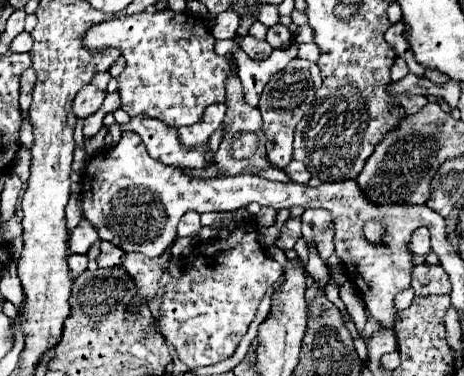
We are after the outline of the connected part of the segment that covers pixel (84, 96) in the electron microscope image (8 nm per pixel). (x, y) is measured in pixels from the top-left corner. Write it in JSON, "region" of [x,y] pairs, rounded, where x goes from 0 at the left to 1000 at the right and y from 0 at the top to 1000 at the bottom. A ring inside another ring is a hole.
{"region":[[[188,223],[183,234],[175,234],[166,245],[166,261],[157,266],[157,298],[162,298],[162,309],[166,314],[188,314],[188,309],[205,303],[218,287],[226,255],[231,255],[231,245],[213,239],[200,223]]]}

